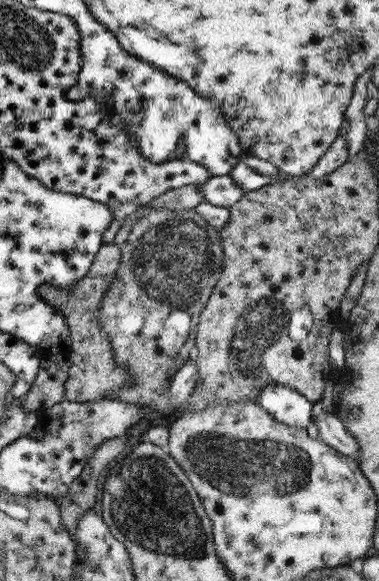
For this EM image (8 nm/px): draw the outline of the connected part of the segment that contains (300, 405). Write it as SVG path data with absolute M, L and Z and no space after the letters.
M265 384L258 395L257 405L279 424L287 424L296 429L303 428L307 434L317 438L317 442L322 442L313 426L315 404L308 402L293 388L279 384Z

